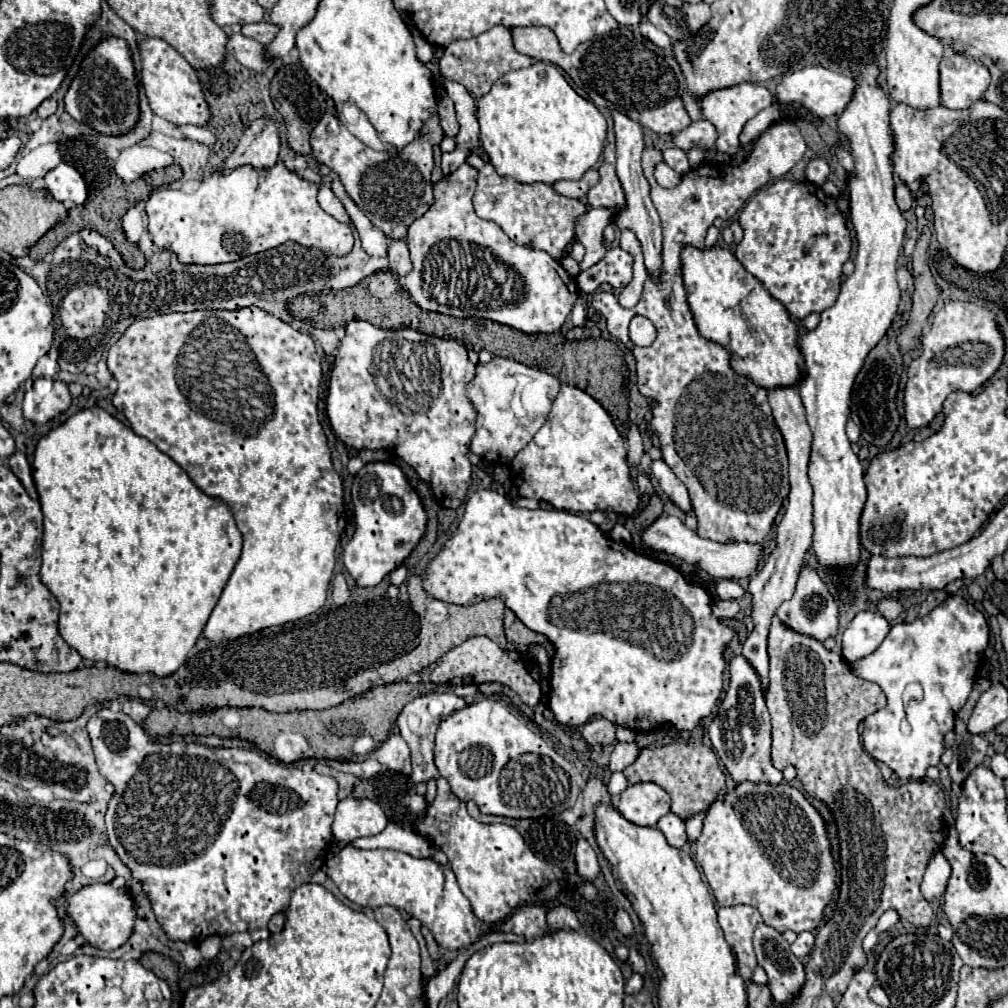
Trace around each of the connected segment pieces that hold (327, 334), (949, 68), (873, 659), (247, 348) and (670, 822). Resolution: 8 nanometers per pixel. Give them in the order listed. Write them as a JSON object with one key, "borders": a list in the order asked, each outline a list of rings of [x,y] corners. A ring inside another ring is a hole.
{"borders":[[[[304,326],[304,330],[306,330],[306,332],[310,332],[310,334],[312,334],[320,344],[322,344],[326,357],[334,356],[335,354],[336,358],[340,340],[338,336],[334,334],[334,330],[316,330],[316,328],[308,328],[308,326]]],[[[954,54],[940,62],[942,104],[952,110],[966,110],[980,100],[990,84],[990,72],[984,64]]],[[[954,595],[952,598],[948,596],[946,602],[938,604],[924,618],[918,618],[914,622],[898,622],[892,628],[890,628],[890,622],[880,614],[858,612],[854,620],[848,624],[848,628],[844,630],[842,654],[846,660],[856,660],[856,664],[848,664],[854,676],[876,682],[888,698],[886,708],[870,714],[864,720],[862,742],[864,742],[864,748],[870,752],[870,756],[884,762],[890,770],[896,772],[900,780],[920,780],[926,776],[928,766],[938,766],[940,756],[944,752],[944,734],[954,728],[954,716],[964,706],[964,702],[968,700],[974,688],[974,683],[979,677],[978,662],[989,640],[990,633],[986,618],[982,616],[982,612],[978,612],[970,602],[966,602],[959,595]],[[912,699],[918,700],[914,700],[912,706],[907,706]]],[[[262,308],[194,310],[188,314],[180,314],[180,312],[178,314],[160,314],[154,318],[136,320],[134,324],[128,326],[128,330],[108,350],[108,368],[118,382],[118,390],[116,390],[112,402],[128,418],[132,430],[136,434],[148,438],[150,442],[154,442],[160,452],[168,454],[174,462],[178,462],[202,492],[224,500],[232,508],[232,512],[236,516],[238,530],[244,536],[242,556],[236,562],[236,568],[234,568],[216,608],[212,610],[202,636],[212,642],[234,640],[234,638],[240,638],[246,634],[260,632],[264,628],[280,626],[286,622],[300,620],[308,614],[314,614],[326,602],[328,586],[330,586],[330,580],[334,574],[334,564],[336,564],[336,546],[340,542],[346,522],[344,522],[344,506],[342,506],[342,480],[332,466],[328,438],[318,420],[322,360],[316,354],[312,336],[294,330],[290,324],[264,312]]],[[[674,814],[662,816],[662,818],[658,820],[656,828],[664,834],[664,838],[668,840],[668,844],[674,846],[674,848],[682,848],[682,846],[688,842],[688,838],[686,838],[686,828],[684,828],[684,820],[680,820],[680,818],[674,816]]]]}

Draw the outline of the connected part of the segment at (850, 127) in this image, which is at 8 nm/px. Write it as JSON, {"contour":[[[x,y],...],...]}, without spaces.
{"contour":[[[858,64],[856,70],[860,74],[858,88],[854,92],[852,102],[846,106],[844,114],[838,120],[840,132],[850,138],[852,158],[856,162],[854,176],[848,176],[846,180],[846,190],[850,192],[850,220],[858,236],[856,270],[852,276],[844,280],[836,304],[820,314],[822,322],[814,330],[806,332],[800,340],[800,350],[806,360],[806,372],[798,392],[802,396],[802,404],[806,408],[808,424],[812,428],[813,435],[812,456],[810,456],[810,470],[808,470],[813,488],[814,542],[812,542],[812,548],[822,564],[834,566],[834,568],[852,566],[858,562],[858,556],[860,556],[858,528],[860,528],[860,516],[866,504],[866,486],[862,480],[864,476],[862,464],[858,456],[852,452],[852,446],[844,428],[850,412],[848,404],[850,404],[854,378],[860,372],[868,352],[880,342],[880,338],[890,328],[898,310],[900,288],[896,282],[896,264],[898,264],[898,256],[900,256],[904,232],[906,232],[906,218],[902,216],[894,200],[894,180],[892,180],[892,162],[890,162],[890,154],[894,146],[892,146],[892,130],[888,126],[890,100],[876,84],[878,68],[874,64]]]}

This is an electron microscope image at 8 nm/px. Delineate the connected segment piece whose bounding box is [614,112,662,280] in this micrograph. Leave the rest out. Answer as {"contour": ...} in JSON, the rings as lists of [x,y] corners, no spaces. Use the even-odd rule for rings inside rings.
{"contour":[[[614,112],[614,130],[616,130],[616,174],[620,178],[624,196],[626,196],[626,206],[622,212],[618,212],[614,216],[614,222],[624,230],[630,228],[640,244],[642,244],[642,252],[644,252],[644,264],[646,264],[646,272],[652,278],[660,278],[662,272],[662,226],[660,226],[660,218],[658,212],[650,200],[650,186],[642,174],[642,166],[640,166],[640,158],[642,158],[642,150],[644,150],[644,138],[642,138],[642,126],[634,120],[630,120],[628,116]]]}

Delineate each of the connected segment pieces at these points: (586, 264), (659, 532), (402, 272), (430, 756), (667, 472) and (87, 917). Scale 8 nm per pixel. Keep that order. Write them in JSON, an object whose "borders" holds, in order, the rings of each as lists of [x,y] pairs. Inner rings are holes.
{"borders":[[[[590,208],[584,216],[578,218],[576,236],[586,248],[586,256],[580,262],[582,270],[594,266],[606,254],[606,248],[602,246],[602,230],[612,220],[612,216],[614,212],[610,208]]],[[[660,516],[650,528],[646,528],[642,532],[642,540],[646,542],[646,546],[650,546],[658,552],[678,556],[678,558],[682,558],[690,564],[700,564],[712,578],[732,578],[732,580],[748,578],[750,574],[754,574],[758,570],[758,564],[764,556],[764,546],[762,544],[754,544],[754,542],[718,544],[718,542],[696,536],[696,532],[686,528],[684,522],[676,516]]],[[[392,240],[388,248],[388,268],[394,270],[398,276],[406,276],[412,270],[406,240]]],[[[432,692],[426,696],[418,696],[414,698],[410,704],[406,704],[406,708],[400,712],[396,726],[400,730],[400,736],[408,742],[410,750],[412,750],[412,784],[420,784],[420,782],[428,782],[428,780],[436,780],[438,778],[438,770],[434,766],[434,736],[436,736],[436,728],[442,720],[446,720],[452,712],[466,708],[466,700],[456,696],[454,692]]],[[[664,460],[652,462],[652,474],[658,480],[658,486],[660,486],[662,494],[668,496],[674,502],[674,506],[678,506],[682,512],[692,510],[686,486],[682,484],[682,480],[672,472],[672,468]]],[[[90,884],[68,896],[68,916],[74,920],[78,934],[100,950],[116,950],[130,938],[136,920],[136,906],[124,888],[116,890],[112,884]]]]}

